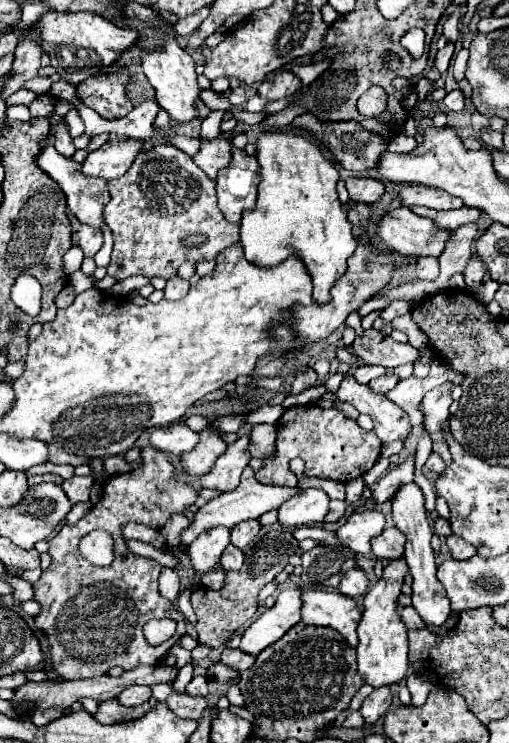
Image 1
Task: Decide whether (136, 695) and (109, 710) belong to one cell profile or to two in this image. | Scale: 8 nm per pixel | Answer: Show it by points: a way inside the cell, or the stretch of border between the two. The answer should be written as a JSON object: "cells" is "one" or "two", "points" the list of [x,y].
{"cells":"two","points":[[117,697],[123,703],[123,706],[128,707],[139,706],[139,704],[143,704],[143,702],[152,698]]}

